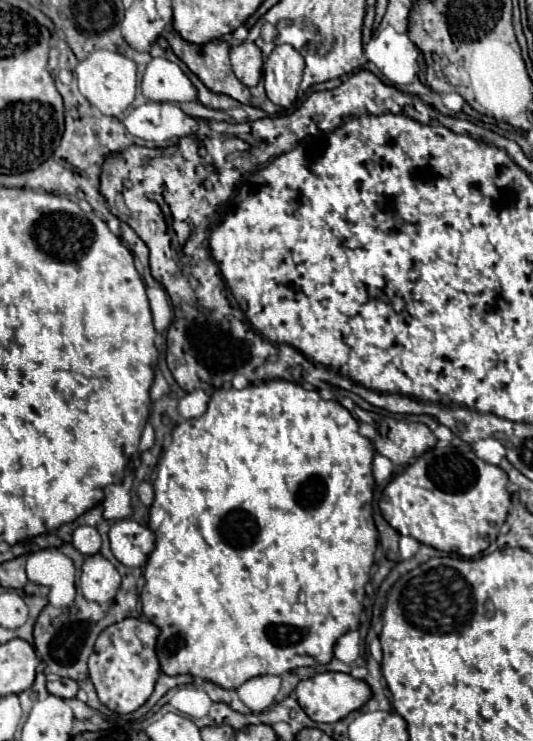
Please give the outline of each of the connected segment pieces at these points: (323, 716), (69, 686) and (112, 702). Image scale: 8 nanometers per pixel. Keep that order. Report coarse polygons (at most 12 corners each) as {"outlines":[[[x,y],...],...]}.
{"outlines":[[[326,671],[296,687],[316,723],[336,723],[372,697],[366,681]],[[50,679],[48,691],[56,697],[76,697],[74,679]],[[128,617],[100,633],[88,667],[104,707],[126,715],[160,675],[158,627]]]}

